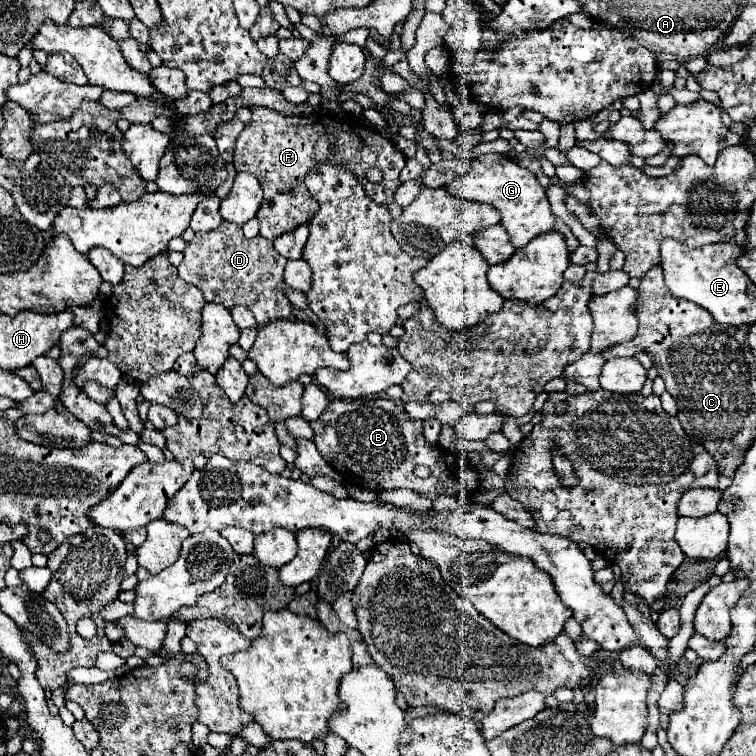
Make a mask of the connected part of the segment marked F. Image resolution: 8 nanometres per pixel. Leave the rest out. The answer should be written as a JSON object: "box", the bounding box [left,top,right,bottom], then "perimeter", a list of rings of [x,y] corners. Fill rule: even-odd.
{"box":[234,109,406,239],"perimeter":[[[252,109],[252,125],[248,125],[236,139],[234,169],[256,175],[262,185],[264,199],[258,211],[260,235],[276,239],[302,223],[308,223],[318,211],[318,201],[306,187],[306,175],[312,165],[334,163],[346,165],[362,181],[366,195],[378,203],[392,203],[394,193],[400,187],[400,171],[406,165],[406,157],[396,149],[394,141],[384,139],[378,131],[364,125],[364,121],[352,113],[330,115],[326,109],[318,109],[302,117],[286,117],[270,109]],[[378,167],[384,173],[384,181],[374,185],[366,181],[366,171]]]}

